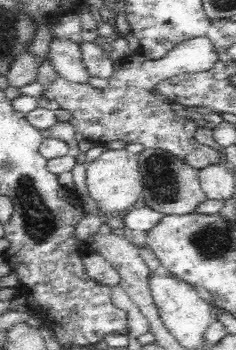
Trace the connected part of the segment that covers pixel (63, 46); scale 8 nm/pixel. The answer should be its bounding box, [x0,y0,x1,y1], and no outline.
[49,37,89,83]

